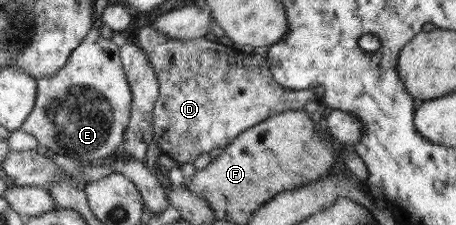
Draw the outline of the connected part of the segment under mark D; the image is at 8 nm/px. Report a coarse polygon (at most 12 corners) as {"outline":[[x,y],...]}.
{"outline":[[152,25],[152,123],[180,166],[303,110],[266,57]]}

